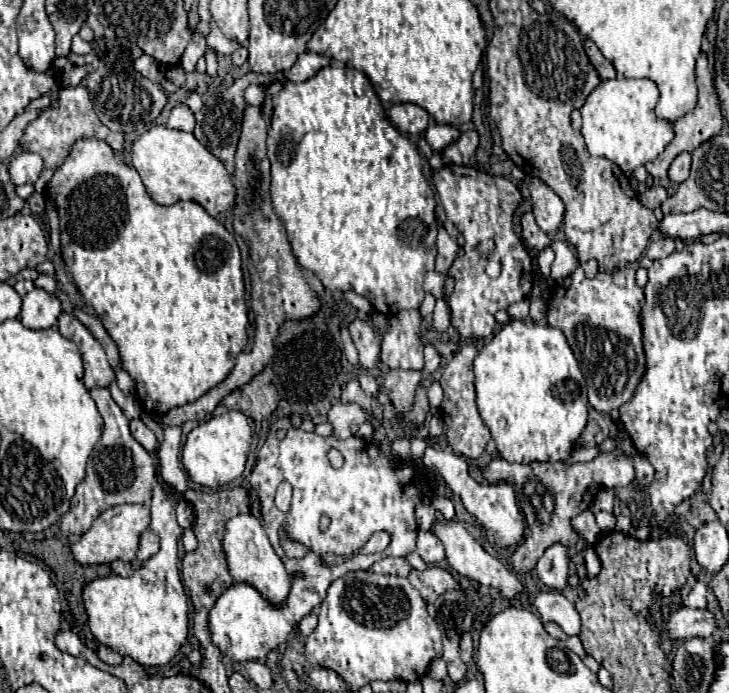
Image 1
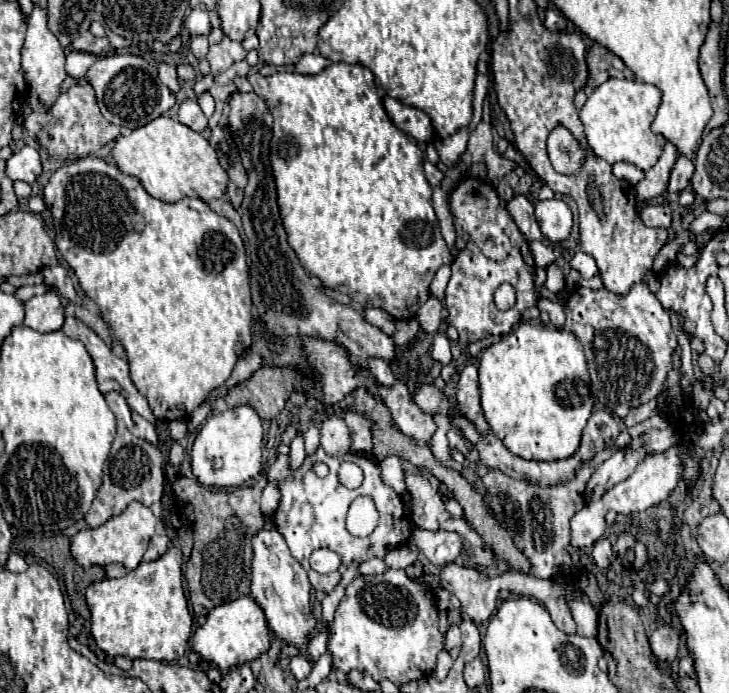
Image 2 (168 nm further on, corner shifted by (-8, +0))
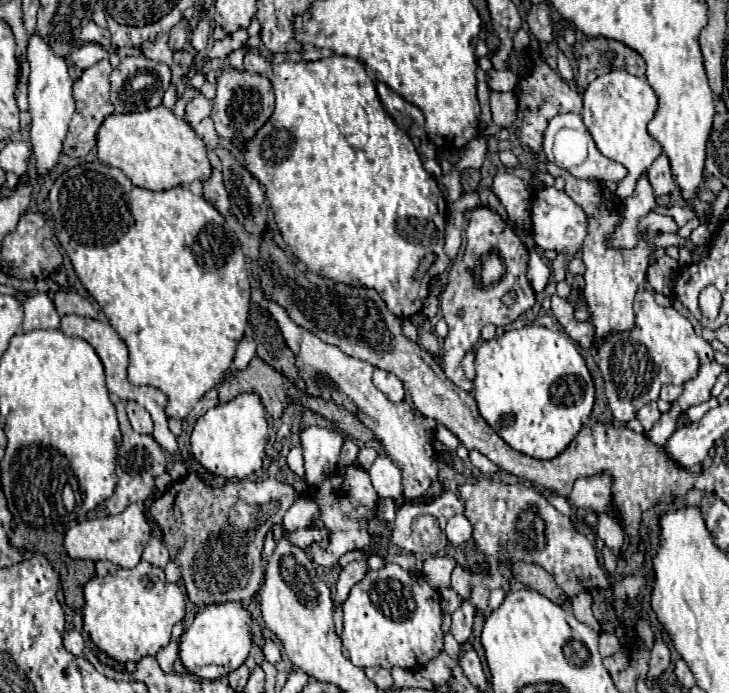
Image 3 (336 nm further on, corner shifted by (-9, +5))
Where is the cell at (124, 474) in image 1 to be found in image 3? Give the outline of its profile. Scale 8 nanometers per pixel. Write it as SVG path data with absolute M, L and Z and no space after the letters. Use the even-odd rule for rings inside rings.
M116 407L118 409L118 421L120 421L120 429L122 429L122 445L118 449L118 461L116 461L116 473L118 473L118 485L114 495L106 501L106 511L110 515L116 515L120 511L124 511L124 507L128 507L134 501L146 501L152 491L154 491L154 479L158 475L162 475L166 471L166 459L164 459L164 451L162 447L154 441L152 435L142 435L136 433L124 411L124 407Z

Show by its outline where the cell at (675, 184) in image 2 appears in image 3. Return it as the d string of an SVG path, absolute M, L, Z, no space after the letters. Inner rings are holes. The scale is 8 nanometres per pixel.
M664 153L646 171L646 177L654 189L654 195L670 195L672 191L676 191L676 183L672 179L670 163L668 163L668 157Z

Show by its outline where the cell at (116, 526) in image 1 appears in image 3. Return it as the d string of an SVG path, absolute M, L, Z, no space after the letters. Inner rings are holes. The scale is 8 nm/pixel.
M130 503L118 515L108 515L102 519L88 519L88 521L82 521L82 523L74 525L72 529L68 529L64 535L64 549L74 559L90 559L90 561L106 559L118 567L132 569L132 567L136 567L136 563L142 557L150 531L152 529L150 529L150 521L146 517L144 507L140 503Z

